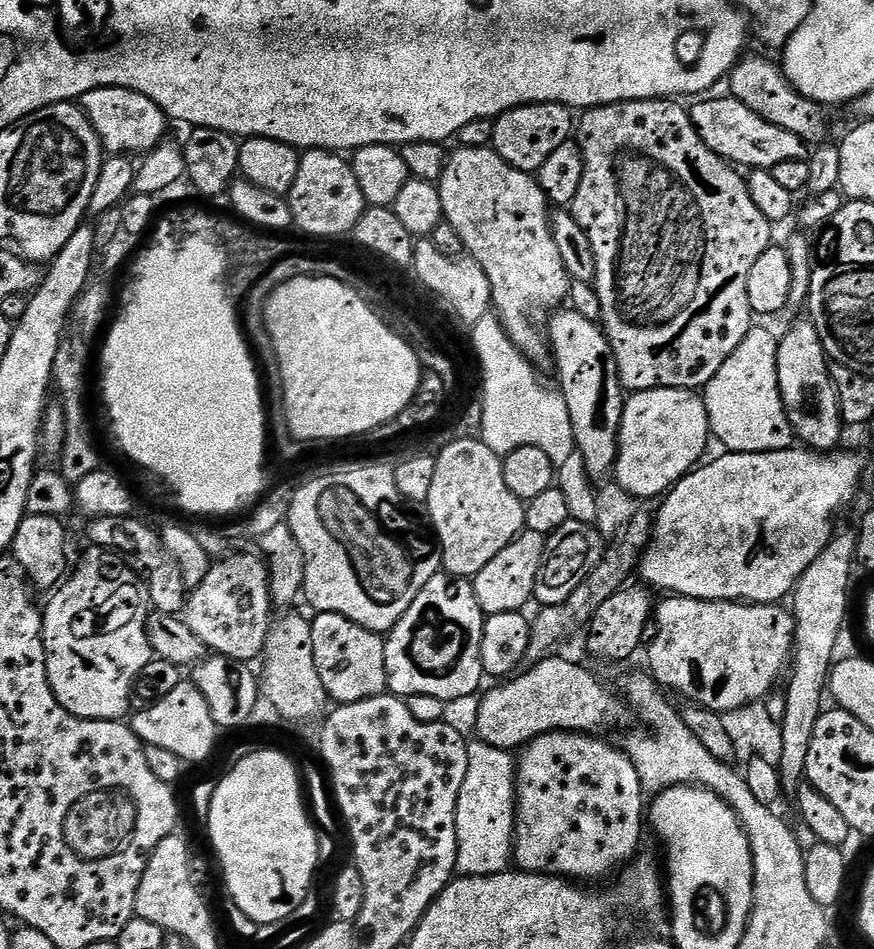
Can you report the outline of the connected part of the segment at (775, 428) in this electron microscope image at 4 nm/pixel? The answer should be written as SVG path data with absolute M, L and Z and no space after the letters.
M753 326L742 338L742 346L734 350L705 388L702 389L706 414L710 418L712 436L720 439L729 452L777 452L793 447L794 429L784 409L784 395L778 386L778 336L760 326Z

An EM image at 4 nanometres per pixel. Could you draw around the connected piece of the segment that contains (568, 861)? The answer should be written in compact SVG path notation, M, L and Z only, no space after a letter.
M547 732L534 738L529 744L519 749L516 761L516 839L512 842L514 864L521 872L538 872L545 876L571 878L576 882L592 882L608 876L616 867L627 865L637 855L636 847L640 844L640 831L646 828L646 793L634 764L619 747L607 744L604 740L596 740L595 735L582 732Z

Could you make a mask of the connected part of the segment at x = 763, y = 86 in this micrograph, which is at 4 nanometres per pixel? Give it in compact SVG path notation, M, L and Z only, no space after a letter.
M745 55L736 63L726 77L727 91L735 100L742 102L742 106L750 106L758 118L766 118L774 126L782 126L782 130L790 130L809 146L820 146L829 139L828 124L824 121L825 109L815 100L808 100L800 95L787 80L781 69L776 68L768 60L760 56Z

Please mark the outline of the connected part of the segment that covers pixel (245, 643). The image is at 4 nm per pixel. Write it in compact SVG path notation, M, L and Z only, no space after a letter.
M237 551L225 560L215 561L213 568L201 578L200 585L193 592L191 589L187 597L188 625L202 638L209 653L252 662L264 651L268 630L274 623L274 605L268 586L269 569L265 561L256 556Z

